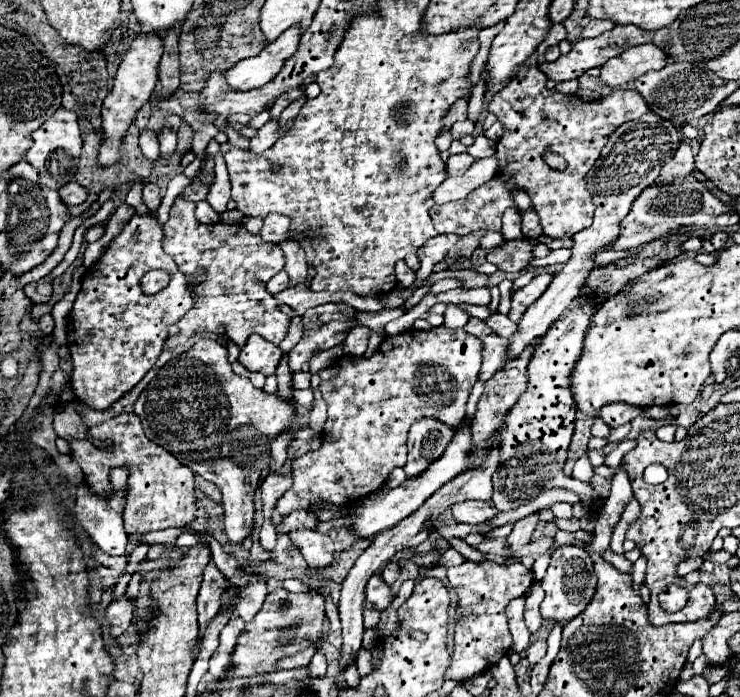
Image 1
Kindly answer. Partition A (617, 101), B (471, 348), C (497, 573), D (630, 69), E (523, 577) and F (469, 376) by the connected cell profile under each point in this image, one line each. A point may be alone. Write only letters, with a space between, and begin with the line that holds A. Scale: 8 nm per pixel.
A
B F
C E
D

